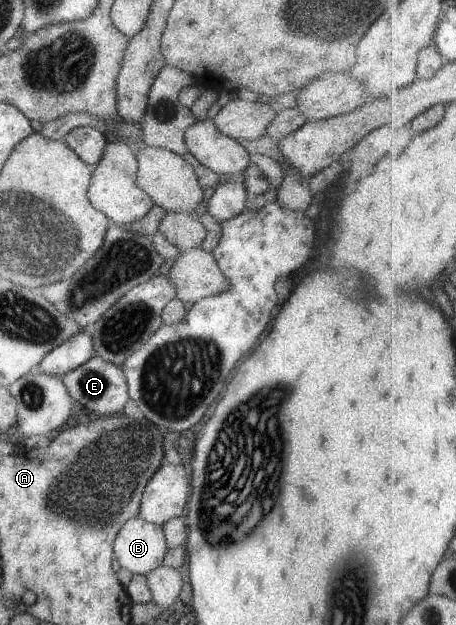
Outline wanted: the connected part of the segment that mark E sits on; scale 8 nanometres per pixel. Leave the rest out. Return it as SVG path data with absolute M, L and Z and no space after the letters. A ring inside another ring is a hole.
M93 355L80 366L65 372L61 377L68 394L97 416L109 417L122 412L122 406L126 404L127 384L124 373L119 366L102 360L98 355Z

